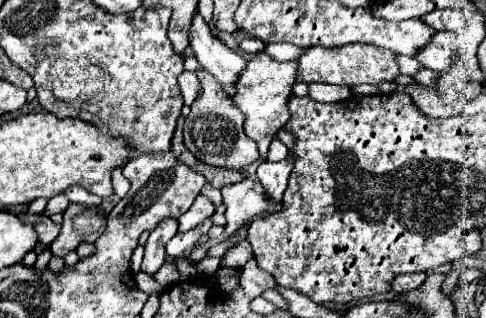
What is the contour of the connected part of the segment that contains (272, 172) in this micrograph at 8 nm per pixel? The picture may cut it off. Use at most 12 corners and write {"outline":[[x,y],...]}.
{"outline":[[292,151],[278,163],[262,163],[258,179],[268,197],[282,201],[290,171]]}

